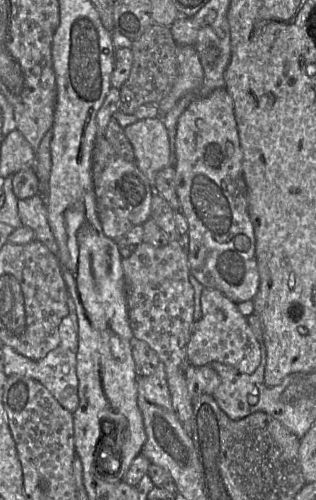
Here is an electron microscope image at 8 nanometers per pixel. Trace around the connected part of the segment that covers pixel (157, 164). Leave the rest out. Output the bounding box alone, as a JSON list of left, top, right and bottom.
[124,118,172,186]

